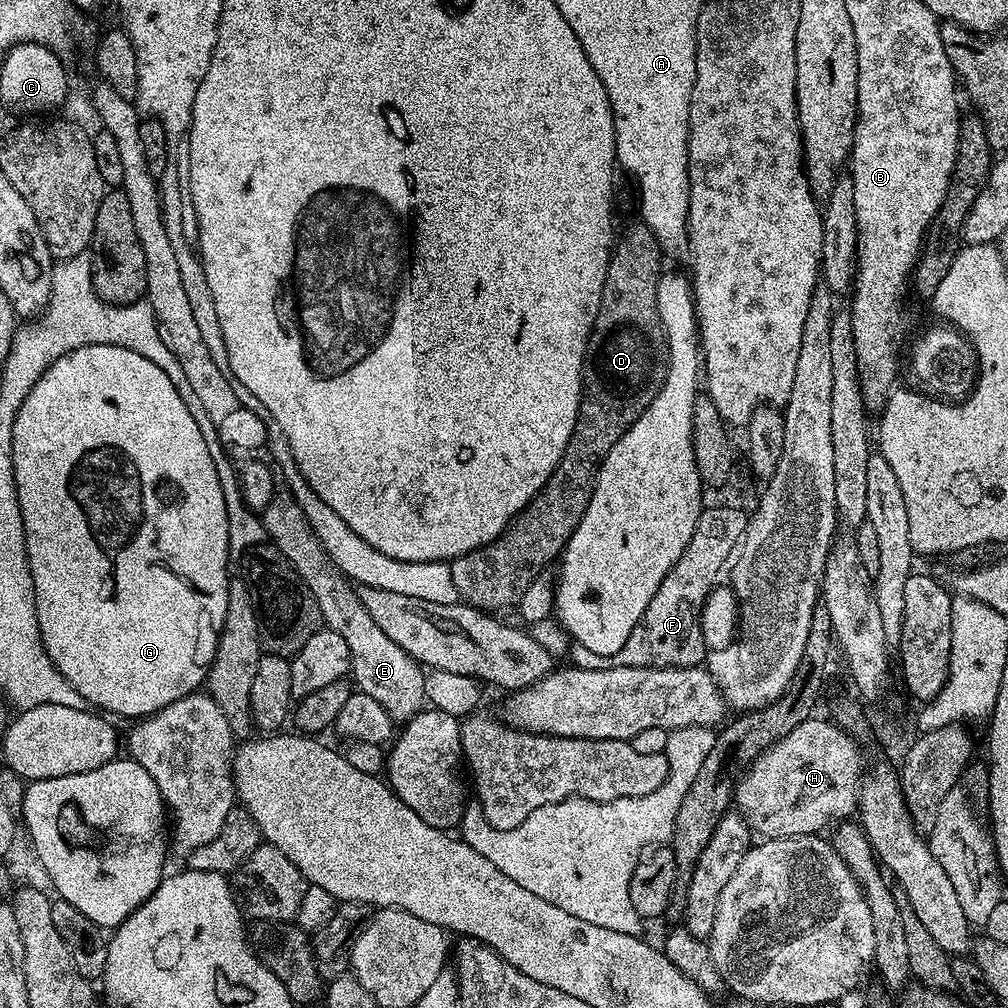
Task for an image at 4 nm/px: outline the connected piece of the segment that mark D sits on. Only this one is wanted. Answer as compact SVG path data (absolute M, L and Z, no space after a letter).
M636 222L633 228L624 232L624 237L615 241L612 258L608 262L608 273L602 286L600 305L592 333L588 335L588 349L584 352L584 378L580 393L580 413L576 419L574 430L570 434L570 442L550 478L542 486L542 490L526 507L519 512L507 532L492 540L486 546L470 550L451 561L454 574L454 586L458 590L460 600L465 604L489 614L500 614L503 608L519 605L522 594L530 586L535 576L549 567L552 559L563 553L564 545L574 534L578 522L582 522L582 514L586 514L586 506L594 494L596 479L600 473L606 454L610 454L610 446L626 434L626 430L640 417L658 390L664 385L666 371L666 345L664 328L660 324L660 315L656 305L656 287L662 271L662 253L651 230L642 222Z

